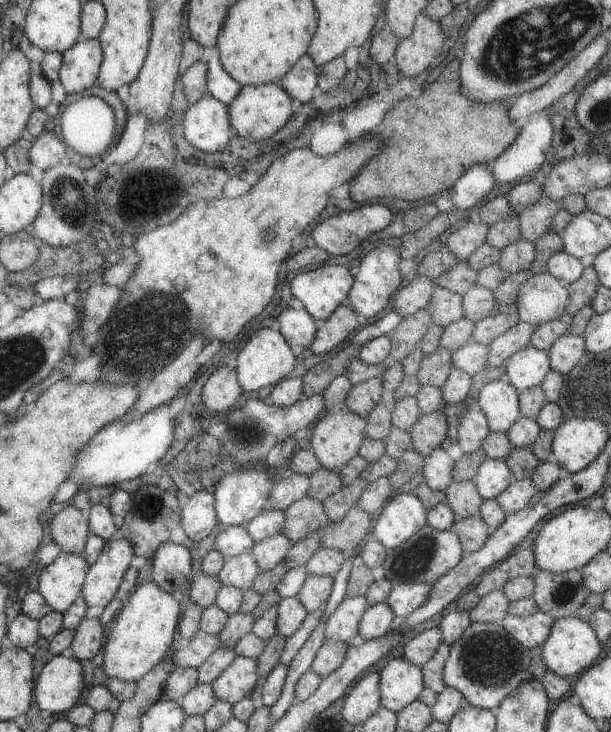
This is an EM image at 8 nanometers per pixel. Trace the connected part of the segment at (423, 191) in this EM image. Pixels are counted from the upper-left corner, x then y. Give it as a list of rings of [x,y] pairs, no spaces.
[[[459,57],[441,70],[421,92],[397,101],[384,115],[381,122],[370,132],[382,139],[383,144],[349,180],[348,199],[361,204],[369,198],[400,198],[423,200],[443,190],[449,190],[458,178],[471,166],[487,163],[497,158],[513,141],[521,123],[513,123],[506,117],[501,100],[491,104],[477,102],[460,93],[458,78]]]

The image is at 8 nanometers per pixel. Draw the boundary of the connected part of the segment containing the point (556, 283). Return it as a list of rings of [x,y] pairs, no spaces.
[[[545,272],[531,275],[518,286],[514,305],[518,320],[536,327],[563,313],[567,301],[566,285]]]

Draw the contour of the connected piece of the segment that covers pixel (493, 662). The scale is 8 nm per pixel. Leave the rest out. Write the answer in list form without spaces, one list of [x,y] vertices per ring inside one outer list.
[[[500,621],[492,623],[471,623],[461,636],[450,644],[448,655],[442,666],[442,679],[447,687],[458,690],[463,695],[465,704],[480,709],[492,710],[512,690],[532,676],[527,672],[530,654],[500,625]]]

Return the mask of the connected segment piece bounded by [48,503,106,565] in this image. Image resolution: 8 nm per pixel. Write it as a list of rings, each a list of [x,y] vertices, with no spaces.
[[[70,503],[50,516],[48,525],[52,541],[59,546],[60,552],[81,555],[88,565],[105,546],[104,538],[90,534],[87,516]]]

